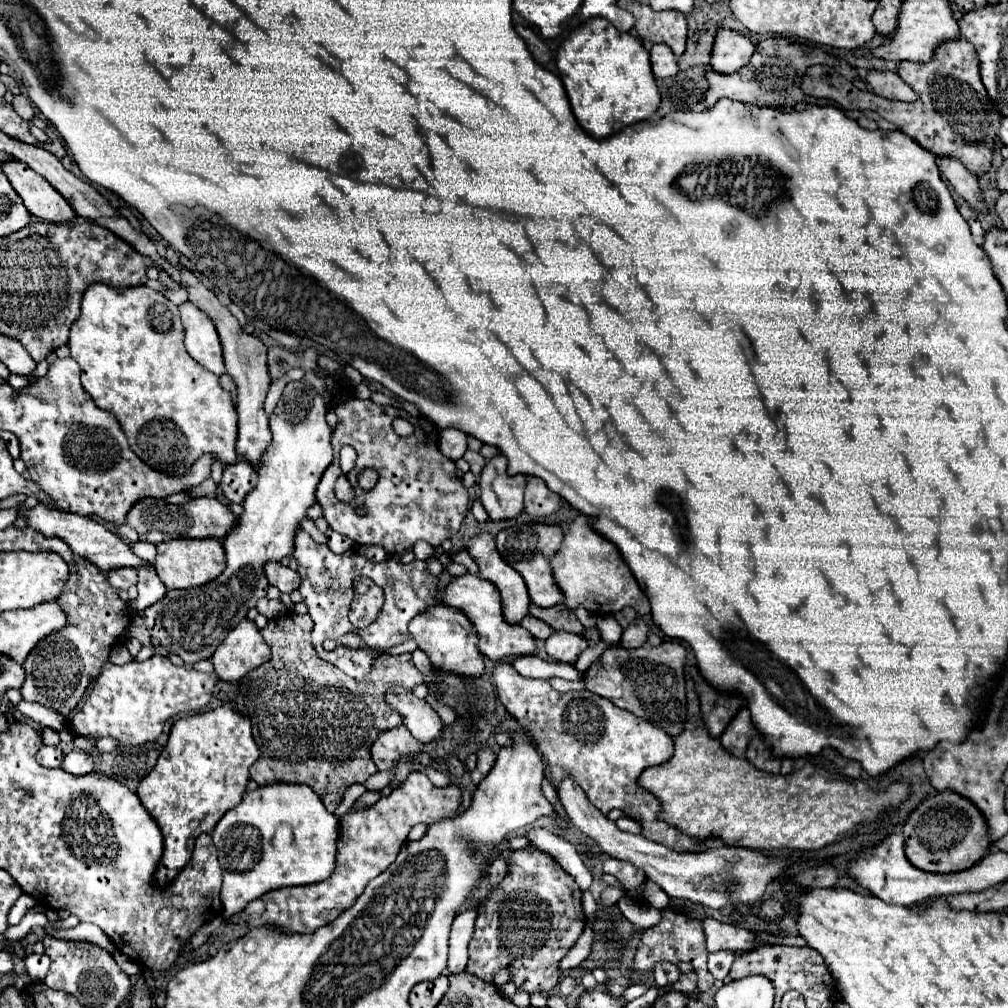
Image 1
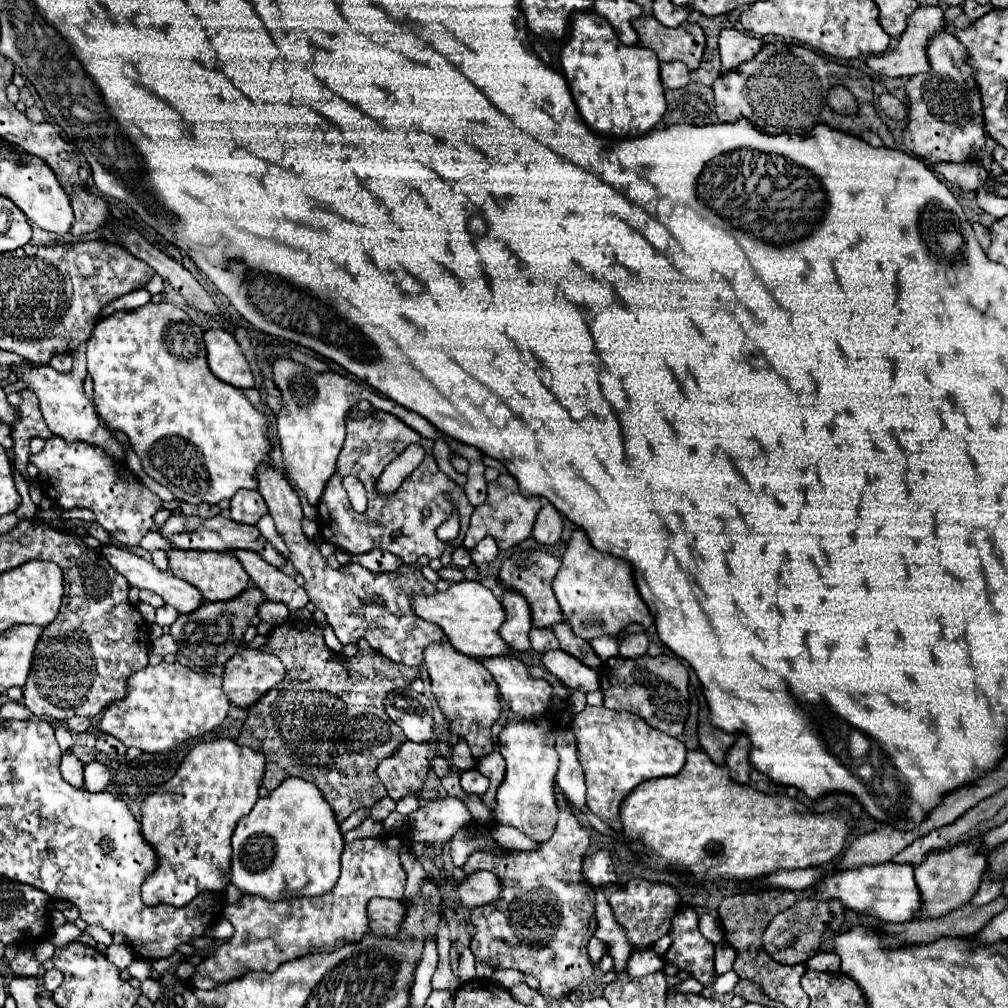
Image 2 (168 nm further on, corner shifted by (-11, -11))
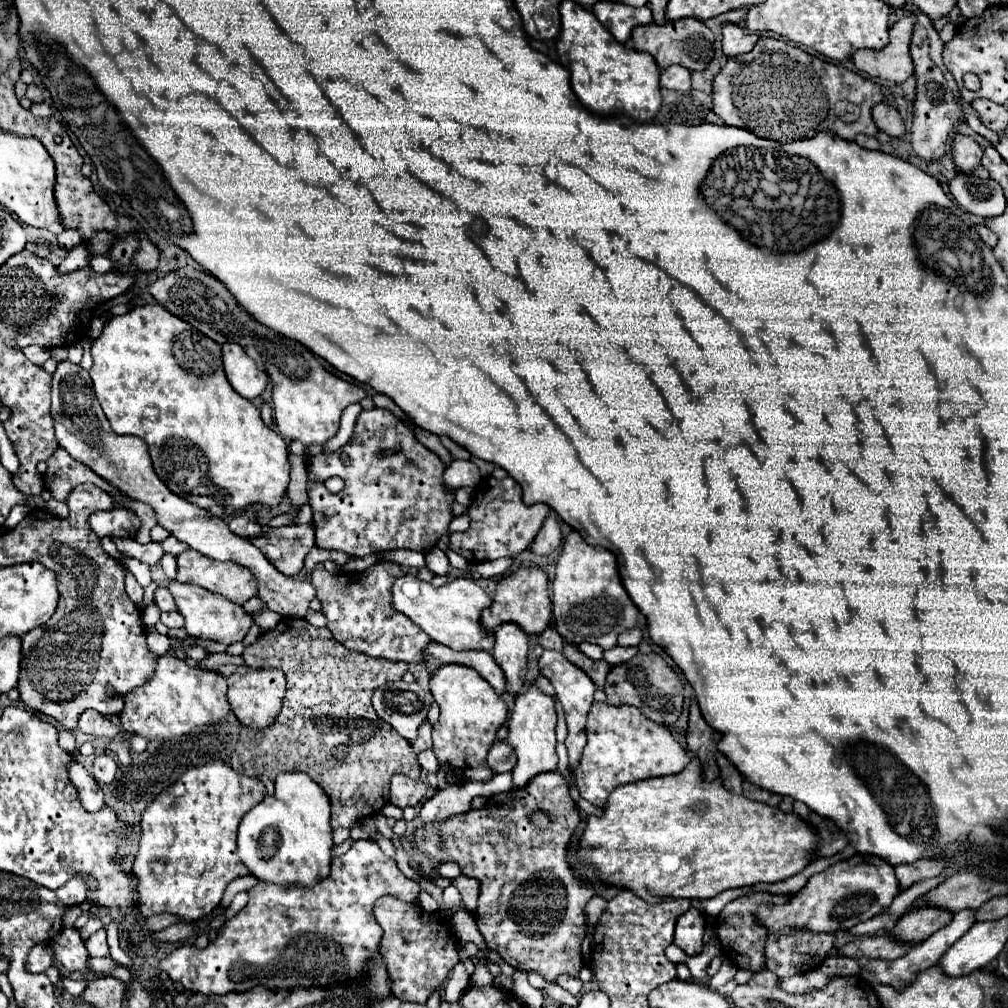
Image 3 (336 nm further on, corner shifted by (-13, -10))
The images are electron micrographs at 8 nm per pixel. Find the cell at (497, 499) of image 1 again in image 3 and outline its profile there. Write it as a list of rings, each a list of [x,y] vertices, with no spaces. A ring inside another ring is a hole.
[[[506,476],[504,480],[494,480],[494,478],[486,480],[482,482],[480,490],[476,490],[474,500],[468,508],[470,528],[466,532],[452,534],[450,546],[456,554],[464,556],[468,562],[496,560],[500,556],[512,558],[530,546],[548,512],[550,508],[546,504],[526,506],[522,502],[522,488],[514,478]]]

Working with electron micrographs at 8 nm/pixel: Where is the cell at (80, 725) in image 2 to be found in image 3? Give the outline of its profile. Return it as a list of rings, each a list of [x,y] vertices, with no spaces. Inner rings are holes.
[[[86,710],[78,720],[78,730],[84,734],[92,734],[92,736],[100,736],[100,738],[116,738],[122,728],[118,724],[112,724],[106,716],[94,712],[94,710]]]

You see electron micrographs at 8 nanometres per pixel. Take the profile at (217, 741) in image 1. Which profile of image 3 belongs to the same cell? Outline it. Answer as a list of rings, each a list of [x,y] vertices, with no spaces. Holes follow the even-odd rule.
[[[212,760],[204,766],[190,768],[184,772],[166,792],[172,796],[172,802],[152,800],[142,812],[142,838],[140,850],[134,860],[132,872],[138,876],[138,894],[140,894],[140,912],[142,916],[152,916],[160,912],[178,914],[182,920],[200,920],[208,916],[222,900],[222,894],[230,880],[246,876],[248,870],[238,858],[236,852],[236,830],[242,816],[260,802],[264,792],[260,790],[262,782],[250,778],[242,772],[236,772],[224,760]]]

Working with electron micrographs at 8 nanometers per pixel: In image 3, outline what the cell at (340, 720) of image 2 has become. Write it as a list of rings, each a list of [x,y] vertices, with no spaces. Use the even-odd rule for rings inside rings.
[[[282,618],[274,630],[268,630],[268,632],[260,634],[260,638],[258,638],[252,646],[248,646],[242,656],[244,656],[244,662],[246,662],[248,666],[252,666],[252,664],[264,664],[264,666],[282,668],[284,674],[286,674],[286,680],[288,680],[288,690],[286,690],[286,696],[284,696],[282,710],[280,710],[280,714],[276,716],[276,720],[274,720],[272,726],[266,726],[266,728],[260,728],[260,730],[250,728],[250,726],[242,726],[240,736],[238,736],[238,742],[236,742],[236,748],[234,748],[234,754],[232,754],[232,758],[230,758],[230,764],[232,764],[234,768],[242,770],[242,772],[248,774],[248,776],[266,776],[266,778],[270,778],[270,780],[274,780],[280,772],[304,772],[304,774],[308,774],[316,784],[320,784],[320,788],[328,794],[328,798],[330,798],[330,802],[332,802],[332,820],[330,820],[332,828],[340,828],[340,826],[352,828],[360,818],[378,814],[378,812],[382,810],[382,806],[388,804],[388,790],[390,790],[388,786],[390,786],[390,776],[392,776],[392,774],[402,772],[402,774],[406,774],[406,776],[410,776],[410,778],[414,778],[414,780],[420,778],[420,764],[418,764],[418,760],[416,760],[416,756],[414,756],[414,752],[412,752],[412,748],[410,748],[410,742],[408,742],[406,738],[402,738],[398,732],[394,732],[394,728],[392,728],[390,724],[386,724],[382,718],[378,718],[378,714],[376,714],[374,708],[372,708],[372,700],[370,700],[372,694],[374,694],[374,690],[380,688],[382,684],[386,684],[386,682],[390,682],[390,680],[402,680],[404,672],[408,670],[408,664],[406,664],[406,662],[390,662],[390,664],[388,664],[388,660],[384,660],[384,658],[372,658],[372,656],[368,656],[368,654],[348,650],[346,646],[342,646],[342,644],[330,634],[330,630],[328,630],[326,626],[324,626],[324,628],[316,628],[316,626],[308,624],[306,620],[294,620],[294,618]]]

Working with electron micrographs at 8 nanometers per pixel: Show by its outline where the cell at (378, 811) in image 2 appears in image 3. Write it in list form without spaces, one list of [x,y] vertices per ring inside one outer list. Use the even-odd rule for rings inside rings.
[[[368,816],[368,818],[360,820],[360,824],[358,824],[358,826],[354,824],[354,828],[352,828],[352,832],[350,832],[350,838],[352,838],[352,840],[358,840],[358,838],[374,840],[374,838],[376,838],[376,834],[378,834],[374,818],[376,818],[376,816]]]

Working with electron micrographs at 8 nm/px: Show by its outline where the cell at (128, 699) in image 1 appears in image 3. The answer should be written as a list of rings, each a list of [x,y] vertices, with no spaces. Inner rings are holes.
[[[164,654],[158,658],[158,664],[156,664],[152,678],[144,686],[138,686],[124,696],[126,706],[118,716],[120,726],[122,726],[122,730],[126,730],[130,734],[138,734],[138,736],[146,738],[148,742],[152,742],[152,740],[162,740],[162,742],[176,740],[184,734],[190,734],[194,728],[202,728],[202,726],[208,726],[208,724],[214,724],[214,722],[226,718],[226,714],[230,712],[226,688],[228,688],[226,678],[220,676],[218,672],[202,670],[202,668],[190,668],[182,660]]]

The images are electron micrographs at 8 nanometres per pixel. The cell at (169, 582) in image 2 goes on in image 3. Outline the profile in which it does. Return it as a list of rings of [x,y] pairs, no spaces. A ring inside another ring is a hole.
[[[170,580],[170,584],[166,588],[174,596],[176,608],[186,620],[186,626],[184,626],[186,632],[194,638],[216,640],[222,644],[234,644],[234,642],[244,640],[248,628],[252,626],[252,616],[248,612],[244,612],[242,606],[222,598],[220,594],[210,594],[208,590],[202,590],[194,584],[180,584],[178,580]]]

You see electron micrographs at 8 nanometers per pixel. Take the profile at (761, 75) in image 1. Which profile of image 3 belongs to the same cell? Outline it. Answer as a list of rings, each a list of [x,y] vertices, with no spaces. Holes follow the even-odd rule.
[[[762,36],[754,50],[744,56],[728,58],[712,84],[714,112],[724,124],[750,130],[752,134],[776,142],[810,138],[820,130],[832,130],[844,140],[856,134],[876,136],[872,106],[884,100],[876,82],[856,72],[824,62],[784,40]],[[840,102],[842,114],[836,114]]]

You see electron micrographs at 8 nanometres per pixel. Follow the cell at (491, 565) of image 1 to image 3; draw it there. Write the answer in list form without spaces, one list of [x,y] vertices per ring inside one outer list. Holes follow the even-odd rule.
[[[514,622],[500,624],[496,630],[496,646],[492,650],[492,656],[506,674],[510,694],[518,694],[524,686],[526,654],[528,634]]]

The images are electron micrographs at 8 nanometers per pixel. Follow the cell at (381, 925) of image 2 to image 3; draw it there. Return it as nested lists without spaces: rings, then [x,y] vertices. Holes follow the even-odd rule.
[[[390,896],[376,900],[374,916],[384,930],[380,956],[394,982],[394,996],[404,1002],[424,1004],[458,962],[458,942],[454,940],[452,930],[438,912],[428,916],[418,904],[406,904]]]

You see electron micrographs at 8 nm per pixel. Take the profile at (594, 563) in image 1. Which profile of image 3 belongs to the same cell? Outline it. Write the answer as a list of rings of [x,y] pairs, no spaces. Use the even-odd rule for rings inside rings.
[[[576,530],[566,536],[564,550],[556,564],[556,576],[552,580],[552,612],[556,630],[566,642],[594,642],[604,650],[614,648],[622,632],[646,628],[646,616],[642,616],[622,584],[618,558],[602,546],[586,544]]]

